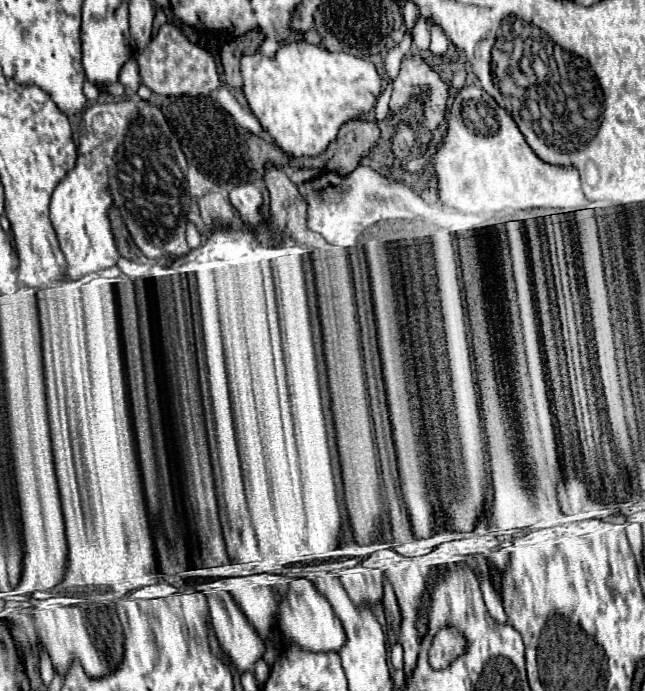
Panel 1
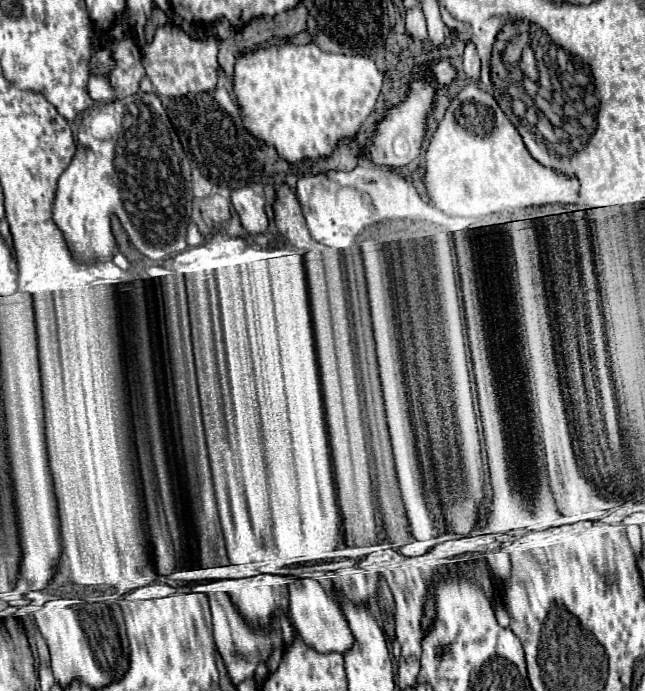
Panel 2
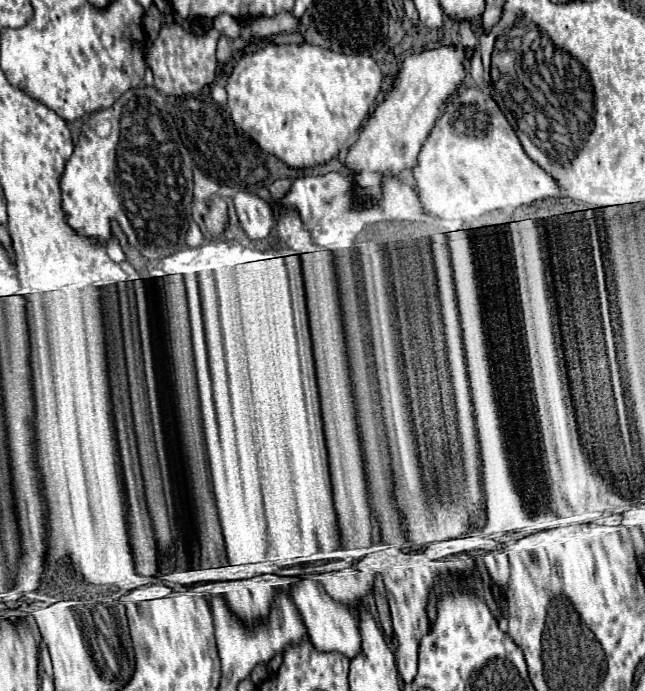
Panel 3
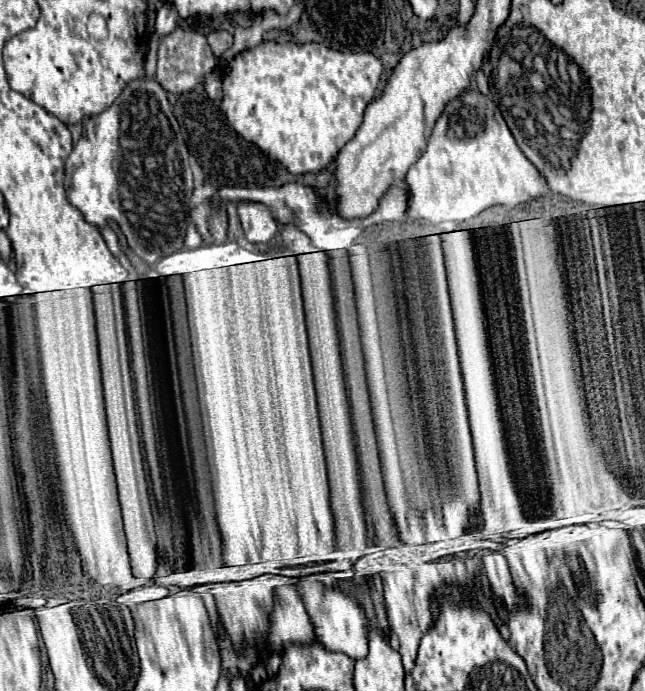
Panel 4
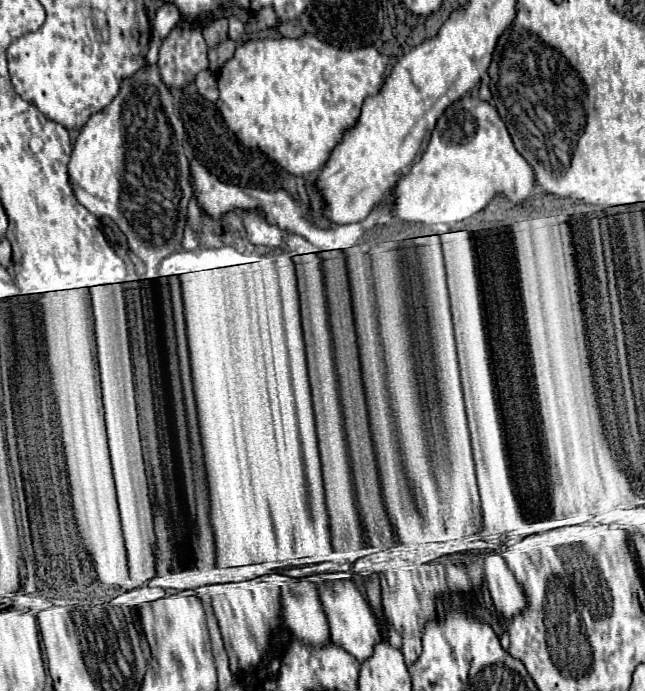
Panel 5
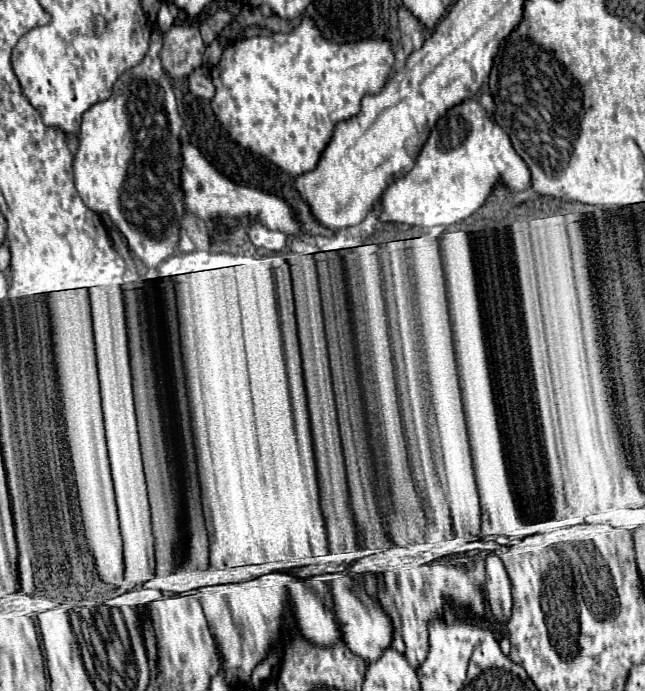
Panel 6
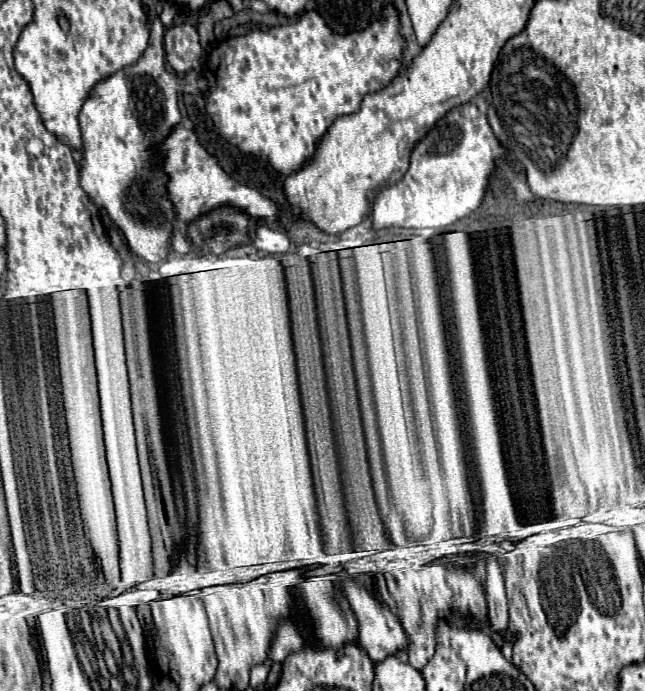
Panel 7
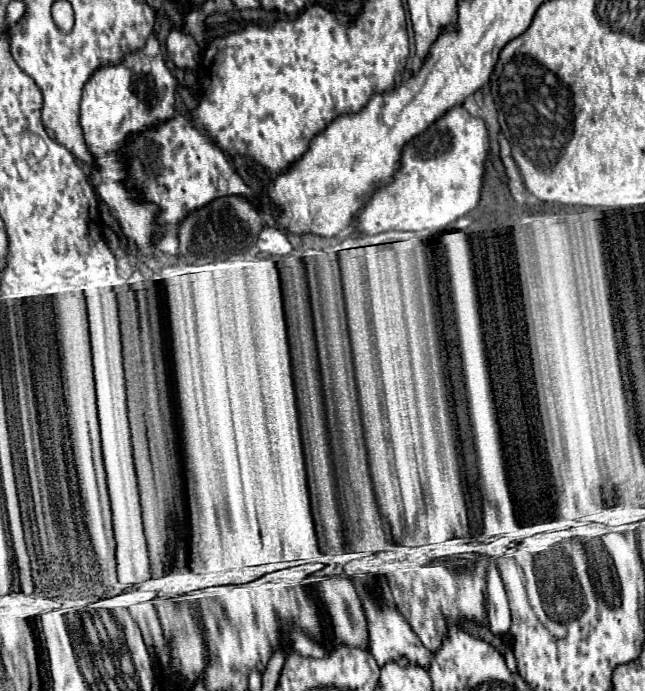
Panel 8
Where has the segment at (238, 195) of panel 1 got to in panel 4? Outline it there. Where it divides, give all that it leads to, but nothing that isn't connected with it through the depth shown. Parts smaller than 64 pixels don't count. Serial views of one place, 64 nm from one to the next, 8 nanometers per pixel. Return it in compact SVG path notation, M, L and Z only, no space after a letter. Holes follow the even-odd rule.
M240 200L236 202L236 208L248 242L270 242L276 236L278 222L274 220L268 206L260 202Z

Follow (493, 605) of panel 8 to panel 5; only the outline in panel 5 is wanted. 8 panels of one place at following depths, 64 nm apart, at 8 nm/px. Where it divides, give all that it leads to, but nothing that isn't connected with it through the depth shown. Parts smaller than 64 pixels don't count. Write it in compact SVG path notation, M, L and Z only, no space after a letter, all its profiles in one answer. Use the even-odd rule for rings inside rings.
M492 552L484 558L484 574L494 606L500 614L504 614L506 620L518 616L522 610L528 608L528 598L522 586L516 582L514 574L510 572L500 554Z

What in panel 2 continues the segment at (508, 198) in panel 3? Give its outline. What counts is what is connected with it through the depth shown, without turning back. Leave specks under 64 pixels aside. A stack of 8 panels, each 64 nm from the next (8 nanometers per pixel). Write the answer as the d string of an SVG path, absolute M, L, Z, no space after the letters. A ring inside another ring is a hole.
M468 84L450 102L426 150L426 190L430 200L452 216L486 216L542 204L578 204L578 180L534 160L516 126L496 100Z

